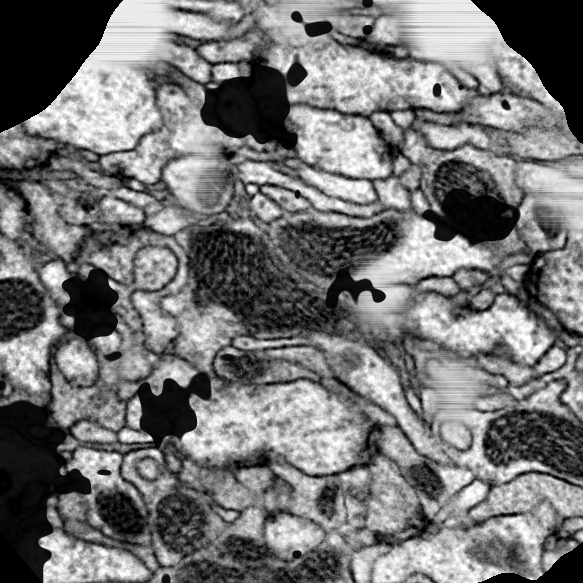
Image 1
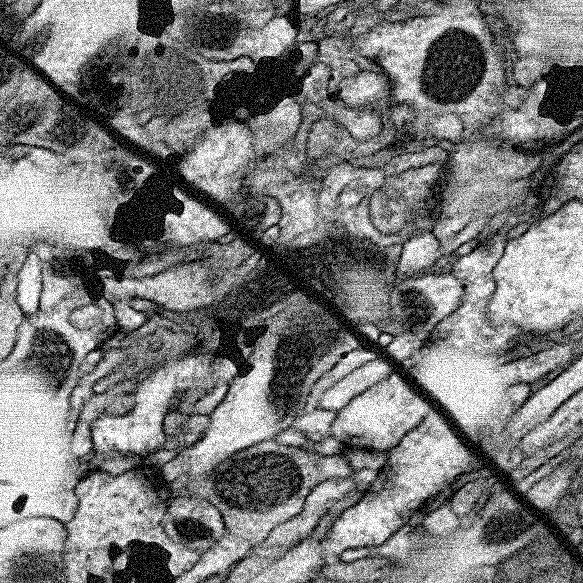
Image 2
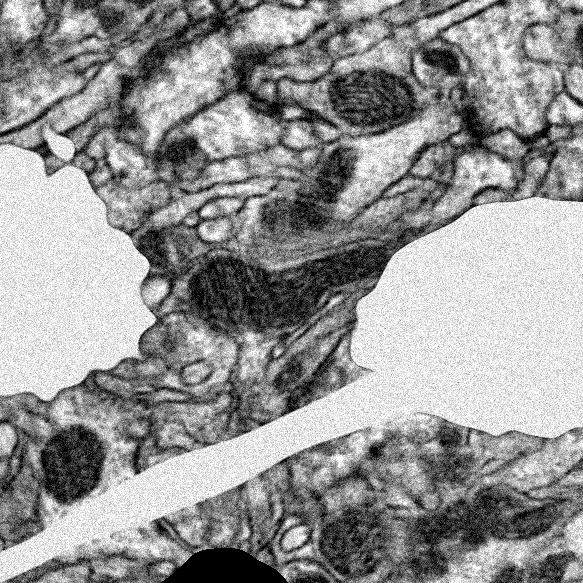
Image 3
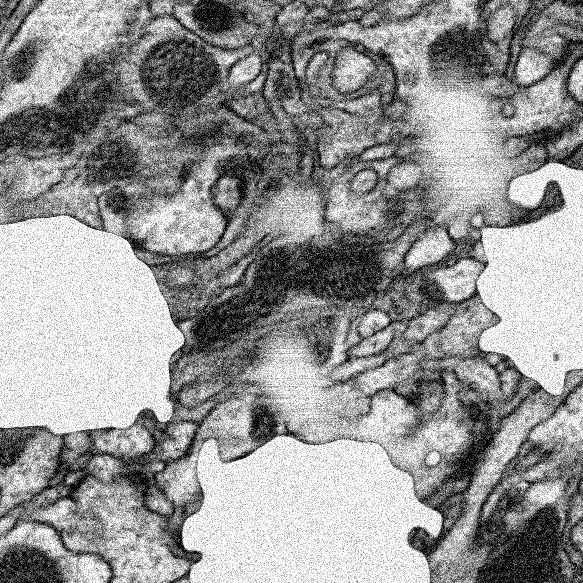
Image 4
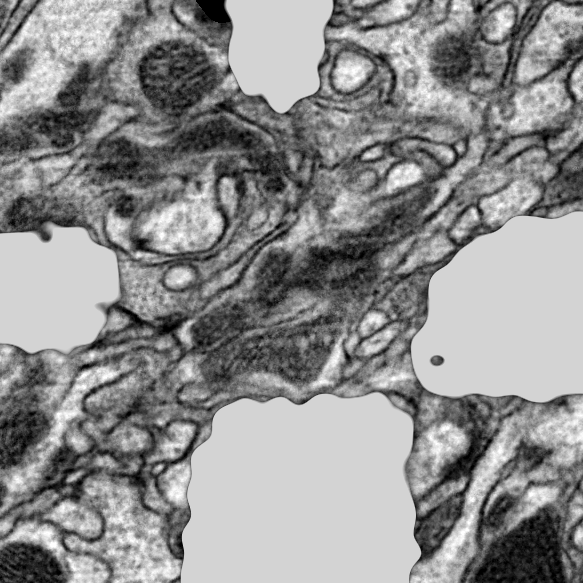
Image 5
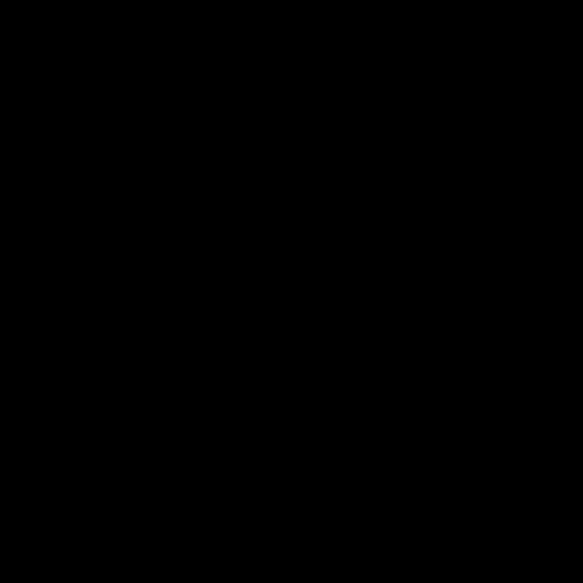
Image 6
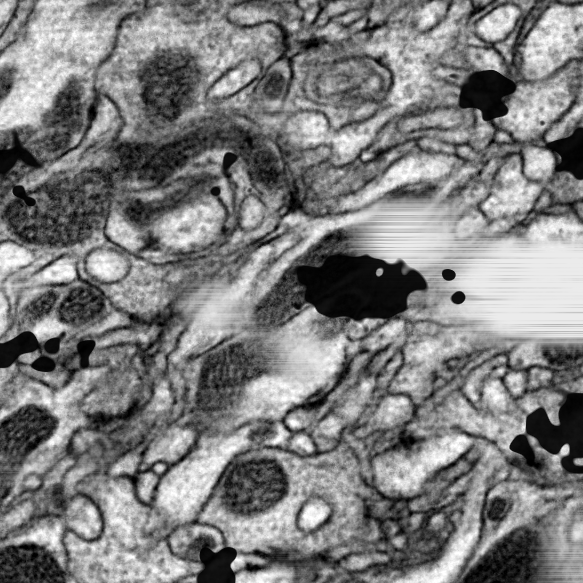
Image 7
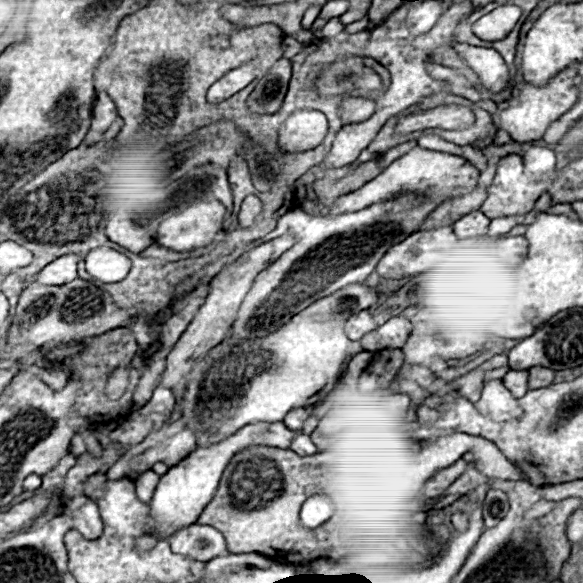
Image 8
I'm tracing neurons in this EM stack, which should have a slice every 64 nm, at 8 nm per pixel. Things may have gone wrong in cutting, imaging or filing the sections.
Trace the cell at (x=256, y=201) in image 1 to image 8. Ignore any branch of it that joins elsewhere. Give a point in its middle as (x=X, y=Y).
(x=358, y=325)

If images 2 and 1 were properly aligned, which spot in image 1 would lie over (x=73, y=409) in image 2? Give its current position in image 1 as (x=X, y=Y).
(x=533, y=386)

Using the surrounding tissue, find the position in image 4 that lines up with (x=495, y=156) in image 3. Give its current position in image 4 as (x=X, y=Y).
(x=115, y=456)

